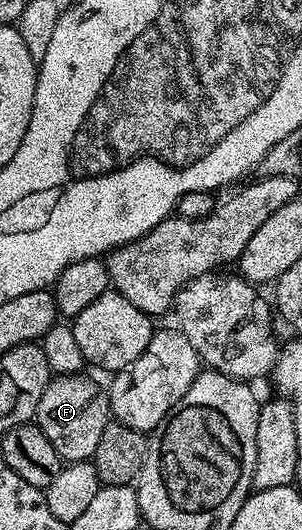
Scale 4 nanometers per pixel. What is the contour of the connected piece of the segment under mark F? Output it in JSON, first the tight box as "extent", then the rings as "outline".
{"extent":[35,376,111,463],"outline":[[[54,376],[43,391],[35,414],[35,424],[51,439],[51,447],[65,463],[93,458],[99,439],[103,439],[103,427],[111,420],[108,392],[100,393],[96,383],[83,376]]]}

